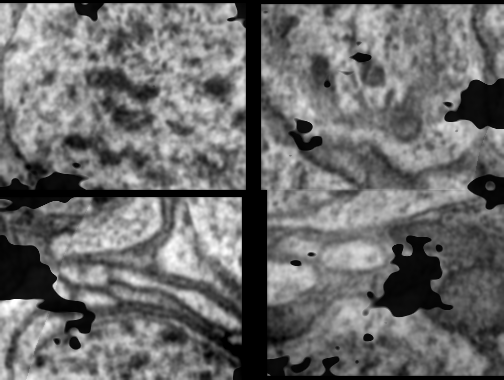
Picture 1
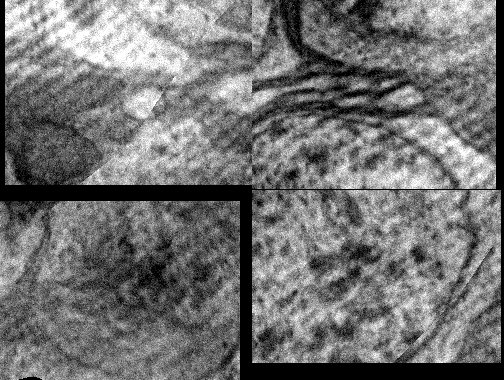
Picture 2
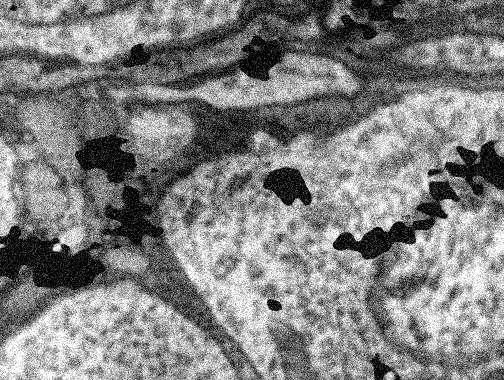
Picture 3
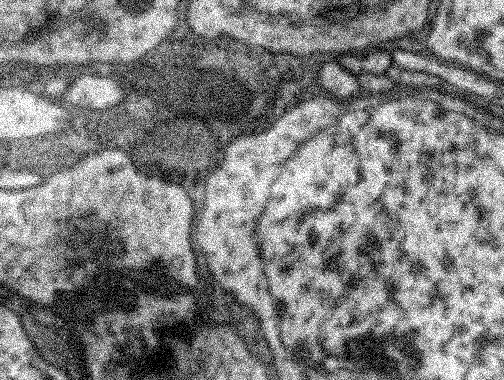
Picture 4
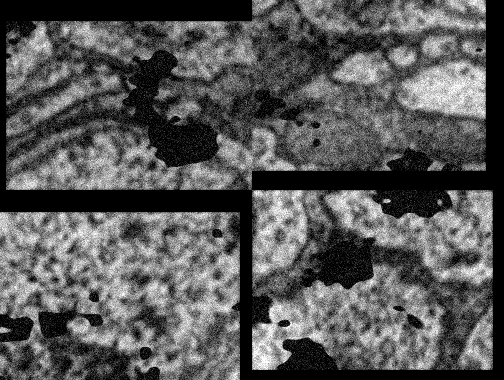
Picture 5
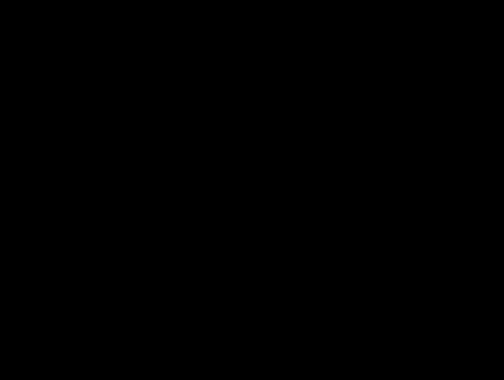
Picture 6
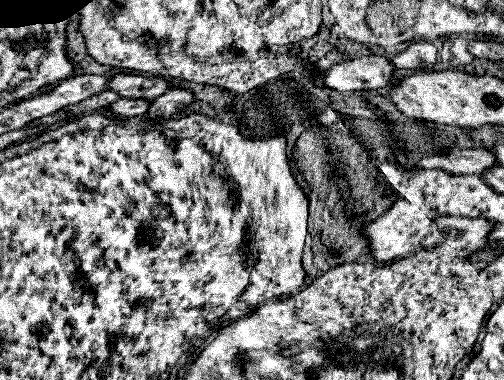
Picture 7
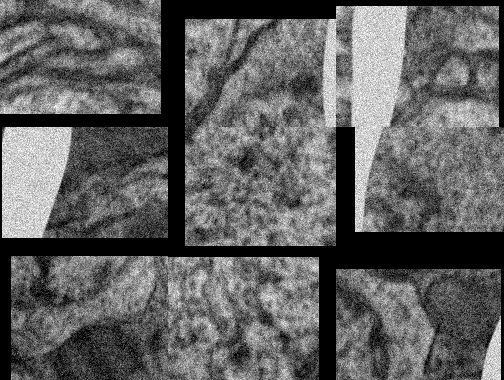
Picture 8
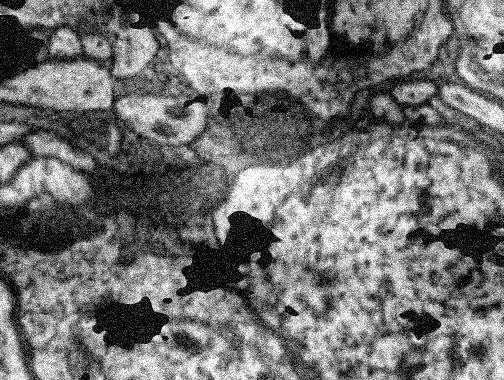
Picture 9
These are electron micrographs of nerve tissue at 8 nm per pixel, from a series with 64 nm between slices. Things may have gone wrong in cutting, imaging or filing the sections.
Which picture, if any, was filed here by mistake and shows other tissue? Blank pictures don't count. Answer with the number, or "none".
3

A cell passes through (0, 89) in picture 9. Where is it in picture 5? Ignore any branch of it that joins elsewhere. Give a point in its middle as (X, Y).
(455, 88)

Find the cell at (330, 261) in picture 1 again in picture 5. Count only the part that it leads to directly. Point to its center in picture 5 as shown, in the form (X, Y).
(363, 68)

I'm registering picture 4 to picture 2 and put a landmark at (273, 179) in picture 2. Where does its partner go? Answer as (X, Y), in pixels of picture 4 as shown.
(446, 157)

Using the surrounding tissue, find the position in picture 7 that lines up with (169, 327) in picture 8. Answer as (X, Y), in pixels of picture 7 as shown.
(45, 349)

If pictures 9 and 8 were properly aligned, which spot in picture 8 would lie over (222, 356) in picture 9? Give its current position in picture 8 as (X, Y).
(273, 93)

